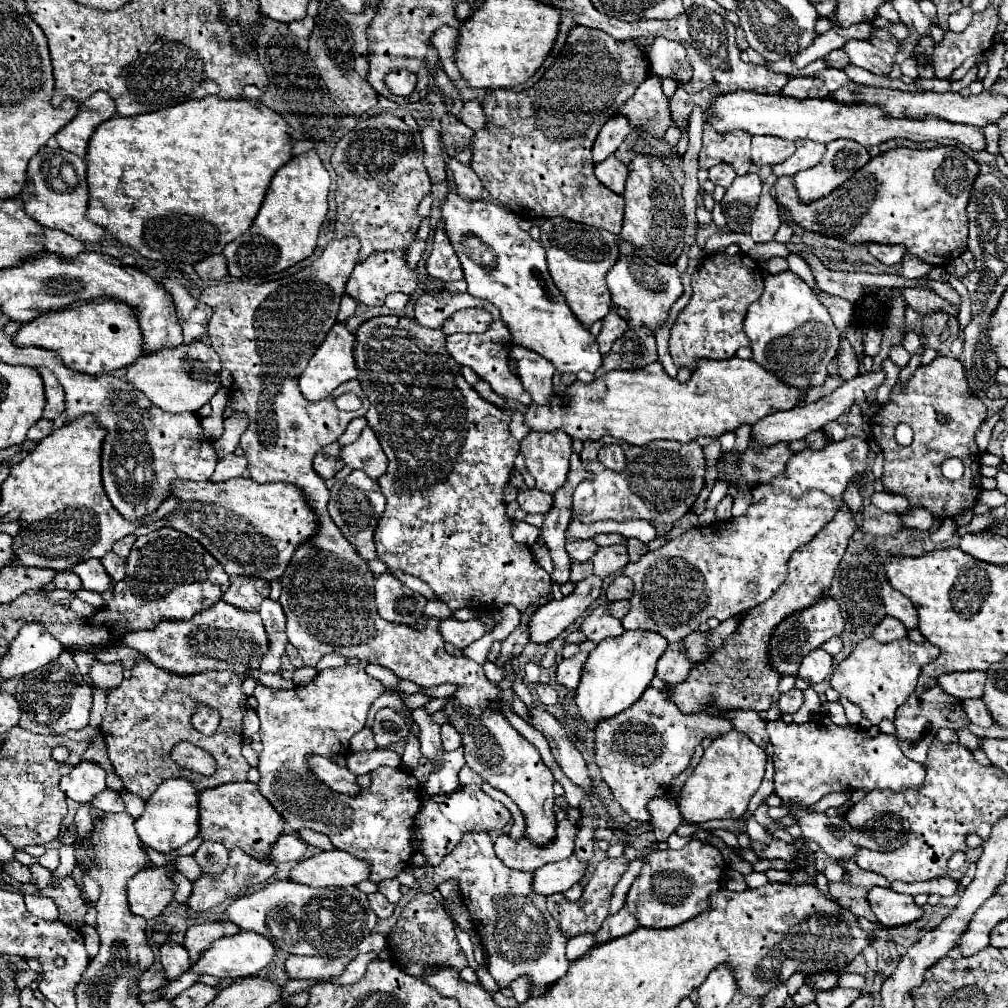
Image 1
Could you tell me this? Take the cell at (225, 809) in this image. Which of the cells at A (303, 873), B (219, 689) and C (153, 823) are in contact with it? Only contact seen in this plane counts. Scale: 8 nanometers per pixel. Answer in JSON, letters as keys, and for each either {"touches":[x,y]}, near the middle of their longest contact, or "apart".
{"A":"apart","B":{"touches":[223,784]},"C":{"touches":[198,813]}}

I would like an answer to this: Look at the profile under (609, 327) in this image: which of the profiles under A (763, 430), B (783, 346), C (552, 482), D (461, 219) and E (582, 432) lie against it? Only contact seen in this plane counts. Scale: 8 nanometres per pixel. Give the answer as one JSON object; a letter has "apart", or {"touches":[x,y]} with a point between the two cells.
{"A":"apart","B":"apart","C":"apart","D":{"touches":[598,347]},"E":"apart"}

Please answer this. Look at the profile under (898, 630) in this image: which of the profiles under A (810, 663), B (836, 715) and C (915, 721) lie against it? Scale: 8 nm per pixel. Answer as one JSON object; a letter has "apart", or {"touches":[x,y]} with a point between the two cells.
{"A":"apart","B":"apart","C":"apart"}

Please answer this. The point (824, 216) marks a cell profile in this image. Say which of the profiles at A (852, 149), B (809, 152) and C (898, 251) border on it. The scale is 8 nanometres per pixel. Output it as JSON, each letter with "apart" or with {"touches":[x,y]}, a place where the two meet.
{"A":{"touches":[829,191]},"B":{"touches":[786,175]},"C":{"touches":[889,244]}}

